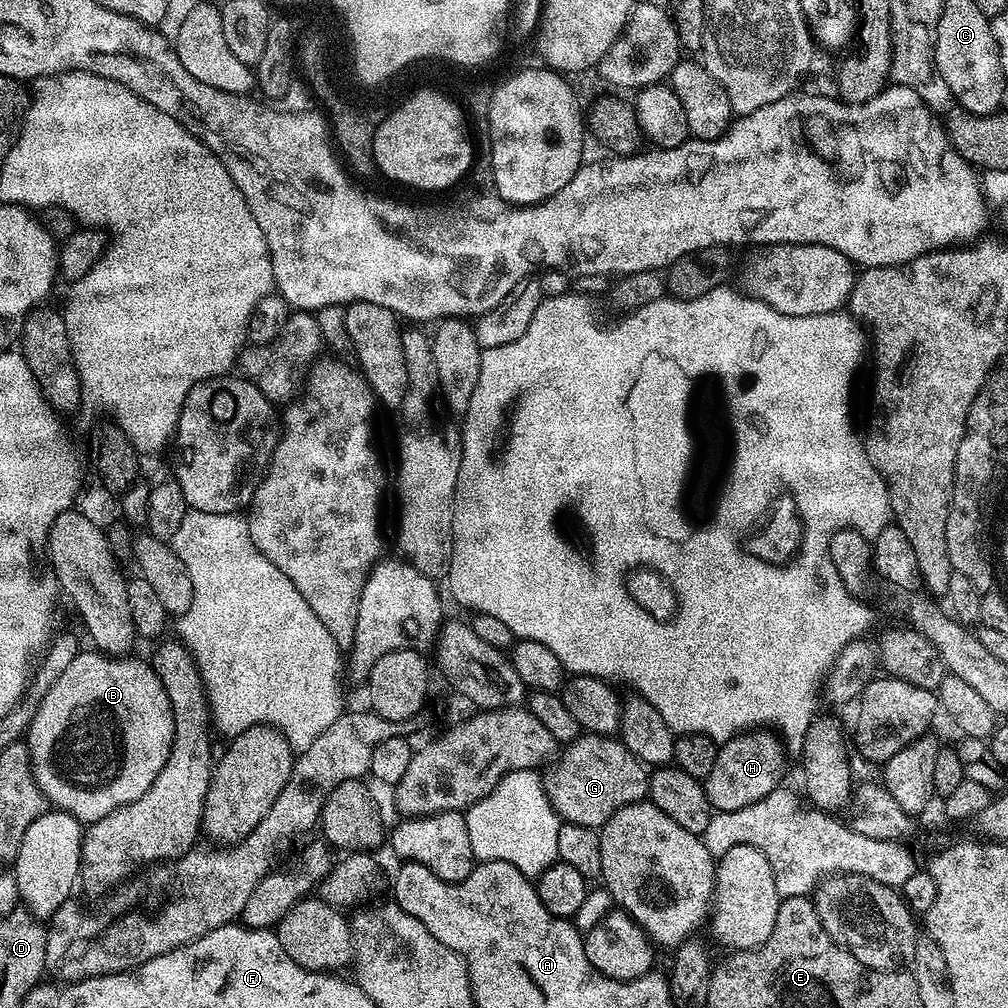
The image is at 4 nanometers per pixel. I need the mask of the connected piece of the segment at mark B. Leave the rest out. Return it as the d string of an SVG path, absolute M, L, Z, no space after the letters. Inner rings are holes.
M91 651L78 652L46 698L42 698L42 706L38 706L38 714L34 714L34 722L26 733L26 743L32 755L32 772L45 801L53 809L69 812L84 826L142 798L142 794L154 786L154 778L162 774L174 738L170 698L166 690L162 690L162 682L158 682L158 674L154 674L151 663Z

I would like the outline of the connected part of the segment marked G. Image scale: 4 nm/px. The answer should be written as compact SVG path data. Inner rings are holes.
M580 735L559 753L552 767L547 769L548 776L543 777L544 793L561 821L570 824L599 830L615 812L622 810L624 806L641 803L648 795L649 769L641 764L637 756L630 754L623 742L610 736Z

